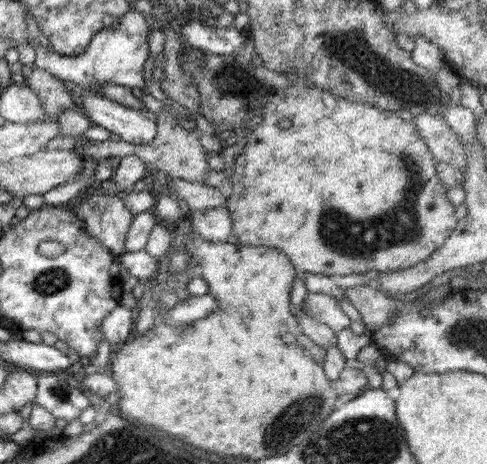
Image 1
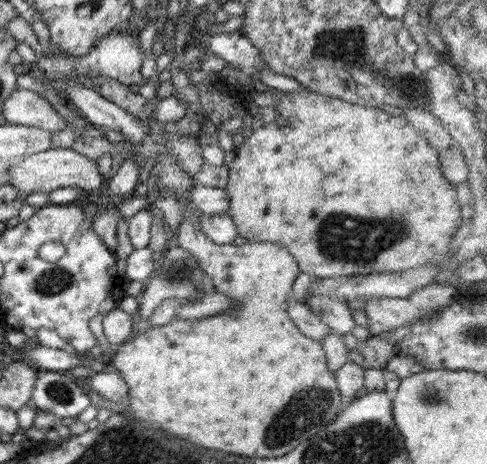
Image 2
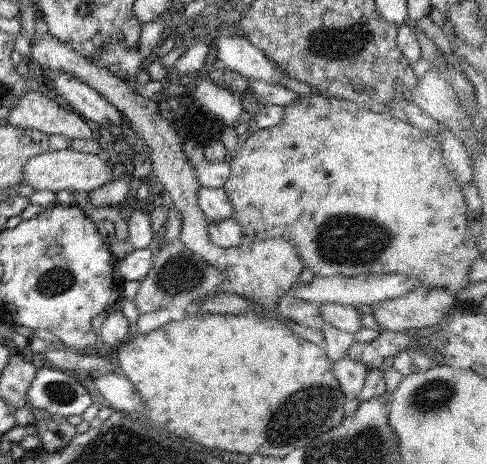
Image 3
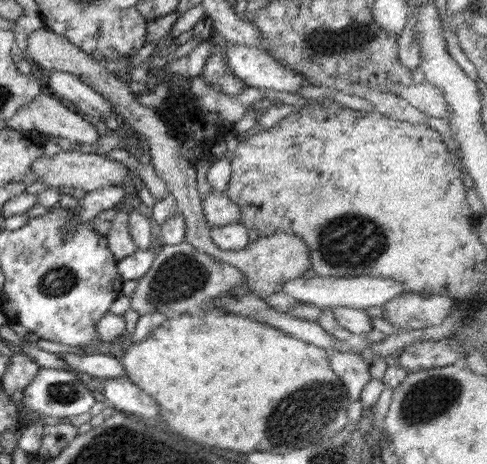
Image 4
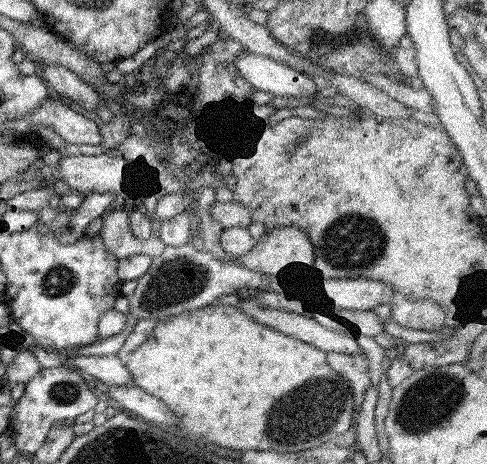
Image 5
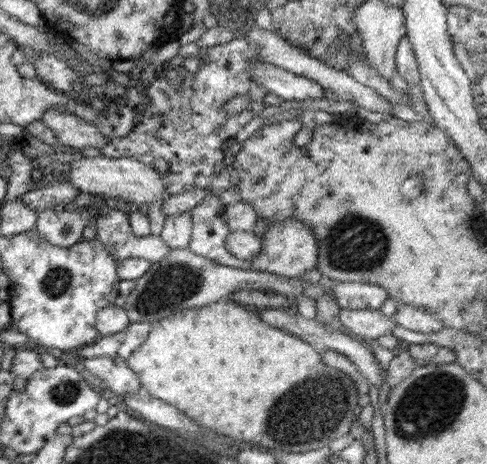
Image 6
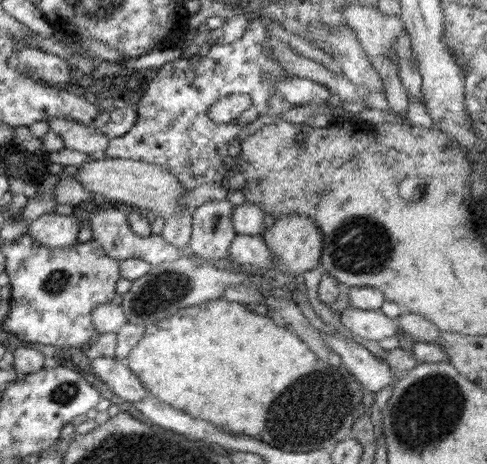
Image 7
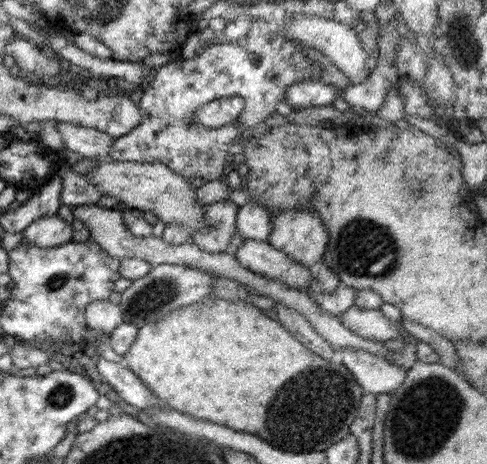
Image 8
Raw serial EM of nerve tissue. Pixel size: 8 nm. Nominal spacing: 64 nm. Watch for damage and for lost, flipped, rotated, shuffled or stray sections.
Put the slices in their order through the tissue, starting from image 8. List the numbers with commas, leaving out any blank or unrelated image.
8, 7, 6, 5, 4, 3, 2, 1

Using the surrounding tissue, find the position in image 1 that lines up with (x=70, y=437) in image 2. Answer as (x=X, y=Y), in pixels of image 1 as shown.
(x=70, y=437)

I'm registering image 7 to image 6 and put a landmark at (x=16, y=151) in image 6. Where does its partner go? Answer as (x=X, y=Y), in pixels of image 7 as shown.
(x=16, y=151)

